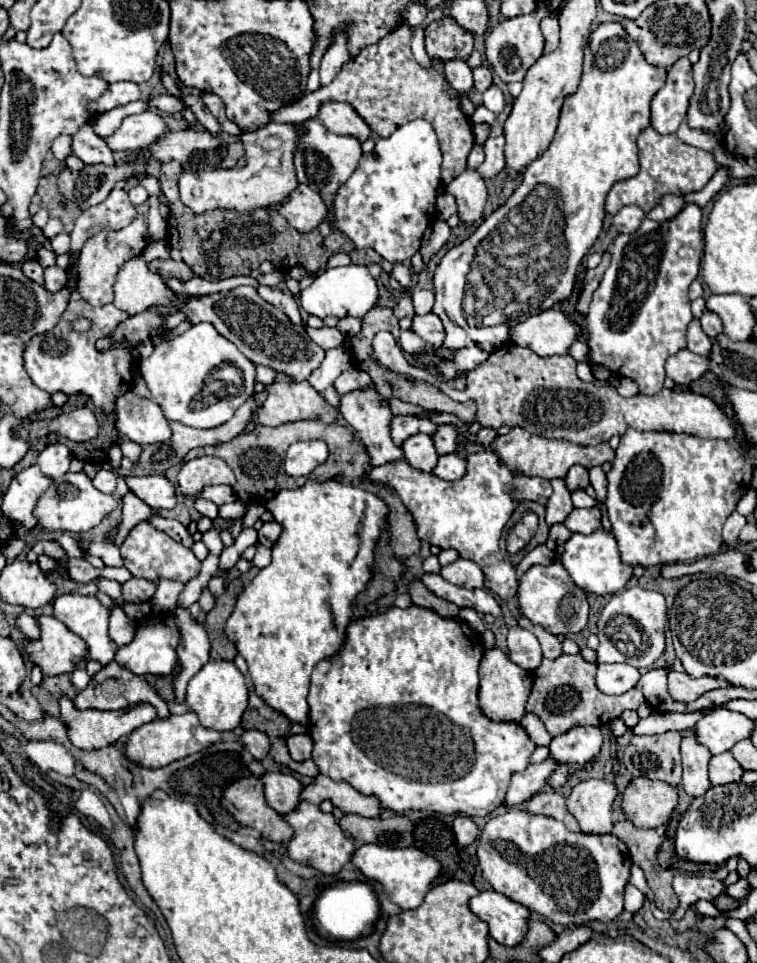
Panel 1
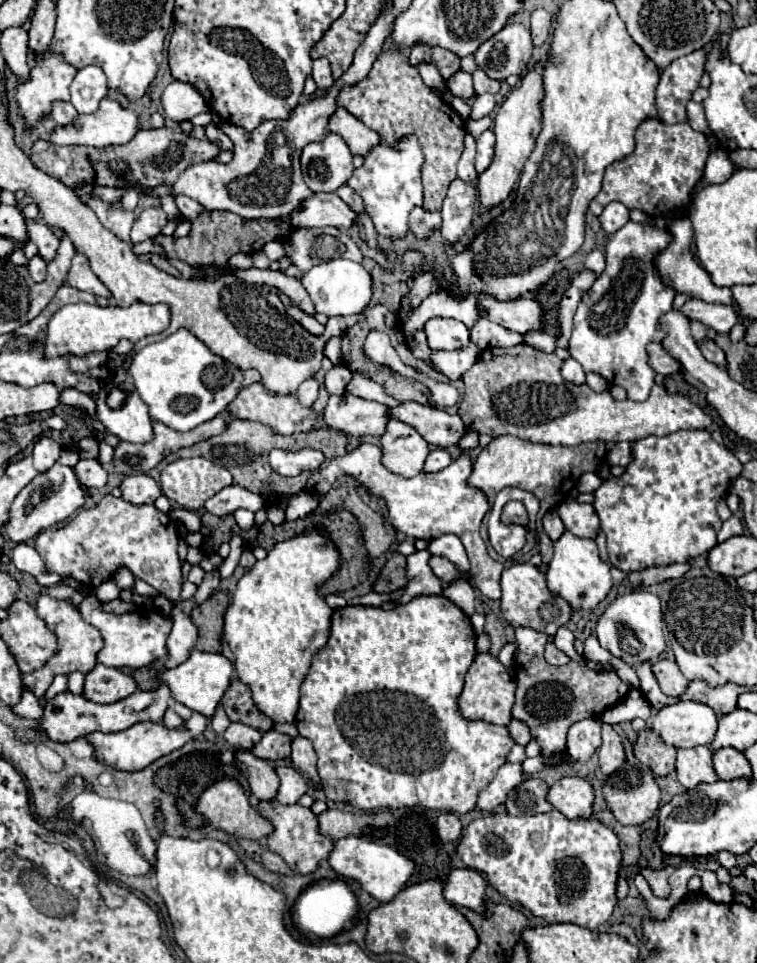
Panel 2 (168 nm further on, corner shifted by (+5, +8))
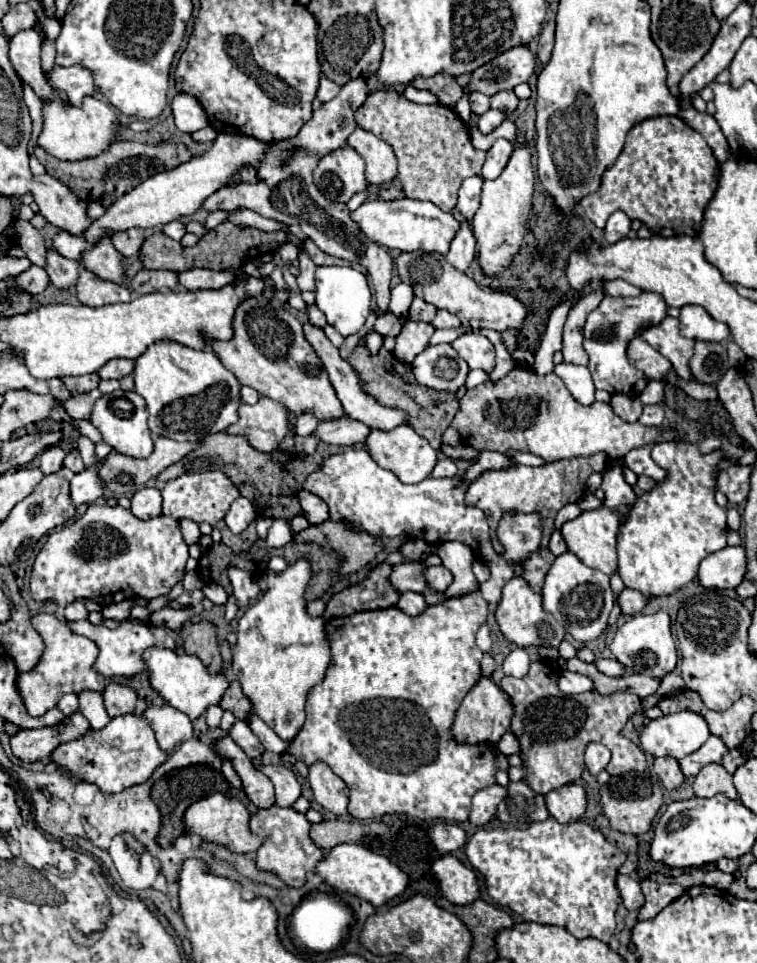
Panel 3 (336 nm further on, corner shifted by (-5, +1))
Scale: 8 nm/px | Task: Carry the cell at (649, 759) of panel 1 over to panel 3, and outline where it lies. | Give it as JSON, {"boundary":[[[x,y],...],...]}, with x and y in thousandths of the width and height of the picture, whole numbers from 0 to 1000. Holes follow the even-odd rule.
{"boundary":[[[869,786],[869,788],[864,788],[864,801],[869,803],[875,815],[882,821],[896,819],[904,813],[904,805],[898,803],[898,794],[888,786]]]}

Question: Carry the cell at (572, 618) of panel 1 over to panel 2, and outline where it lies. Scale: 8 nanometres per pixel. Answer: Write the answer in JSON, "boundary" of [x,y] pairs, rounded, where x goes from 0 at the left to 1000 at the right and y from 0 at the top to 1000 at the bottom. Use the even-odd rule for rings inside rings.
{"boundary":[[[700,584],[676,586],[663,594],[663,636],[668,646],[682,650],[700,650],[711,656],[719,656],[721,660],[732,660],[740,650],[748,650],[756,642],[756,629],[737,617],[732,617],[721,606],[721,596],[703,588]]]}

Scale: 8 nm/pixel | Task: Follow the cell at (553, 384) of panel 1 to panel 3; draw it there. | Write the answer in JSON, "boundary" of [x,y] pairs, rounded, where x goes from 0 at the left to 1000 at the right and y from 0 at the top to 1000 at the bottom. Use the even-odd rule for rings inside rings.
{"boundary":[[[679,383],[658,398],[631,400],[616,406],[594,441],[608,450],[610,460],[629,468],[695,468],[724,481],[753,475],[779,475],[790,468],[798,468],[806,477],[816,477],[845,462],[890,458],[896,454],[893,448],[877,450],[851,445],[845,439],[827,439],[814,433],[803,418],[785,416],[782,421],[766,421],[737,389],[724,387],[708,391],[700,383]]]}

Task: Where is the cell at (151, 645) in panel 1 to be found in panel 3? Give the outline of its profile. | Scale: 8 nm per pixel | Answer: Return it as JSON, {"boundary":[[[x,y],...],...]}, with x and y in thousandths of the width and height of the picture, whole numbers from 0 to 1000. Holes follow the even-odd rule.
{"boundary":[[[82,643],[100,659],[111,659],[116,664],[122,664],[129,672],[129,684],[124,688],[124,695],[137,701],[137,703],[151,703],[151,701],[180,701],[190,695],[188,682],[185,678],[196,672],[222,672],[222,674],[232,674],[235,678],[243,678],[240,672],[232,672],[230,664],[222,659],[219,653],[211,653],[206,649],[177,649],[174,645],[161,645],[153,653],[143,653],[137,649],[122,649],[119,645],[90,645]]]}

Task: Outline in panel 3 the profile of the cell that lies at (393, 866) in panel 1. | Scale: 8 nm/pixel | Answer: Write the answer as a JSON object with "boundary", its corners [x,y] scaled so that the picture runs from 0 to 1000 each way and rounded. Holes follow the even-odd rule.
{"boundary":[[[452,875],[439,880],[428,892],[417,898],[415,902],[439,923],[444,923],[446,927],[462,927],[468,931],[476,931],[486,938],[491,938],[494,942],[507,940],[510,936],[520,934],[523,929],[528,929],[536,919],[539,919],[539,911],[536,907],[531,907],[513,890],[507,888],[497,888],[489,882],[478,880],[478,877],[468,877],[468,875]]]}

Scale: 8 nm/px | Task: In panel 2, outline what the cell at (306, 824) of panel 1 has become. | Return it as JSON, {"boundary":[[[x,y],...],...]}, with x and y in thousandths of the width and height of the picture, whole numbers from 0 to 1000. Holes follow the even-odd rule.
{"boundary":[[[354,831],[354,833],[341,833],[341,843],[362,856],[362,864],[354,868],[354,881],[370,887],[391,908],[415,906],[423,893],[433,891],[433,887],[441,883],[441,872],[423,866],[420,847],[410,839],[402,839],[396,835],[378,837],[370,835],[367,831]]]}

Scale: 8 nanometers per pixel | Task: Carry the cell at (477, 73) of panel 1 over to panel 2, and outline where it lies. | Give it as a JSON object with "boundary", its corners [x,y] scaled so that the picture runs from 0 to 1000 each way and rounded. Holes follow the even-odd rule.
{"boundary":[[[631,71],[624,79],[626,79],[626,91],[629,91],[629,98],[639,98],[639,96],[650,96],[650,98],[655,98],[655,96],[658,96],[661,85],[645,81],[634,71]]]}

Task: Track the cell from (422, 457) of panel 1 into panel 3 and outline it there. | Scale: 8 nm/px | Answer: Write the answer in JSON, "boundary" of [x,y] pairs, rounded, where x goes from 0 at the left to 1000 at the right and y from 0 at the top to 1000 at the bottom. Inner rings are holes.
{"boundary":[[[528,441],[513,450],[502,450],[502,445],[491,445],[481,458],[481,464],[502,485],[520,489],[534,502],[560,499],[563,495],[571,493],[571,487],[576,483],[576,466],[571,466],[568,460],[539,441]]]}

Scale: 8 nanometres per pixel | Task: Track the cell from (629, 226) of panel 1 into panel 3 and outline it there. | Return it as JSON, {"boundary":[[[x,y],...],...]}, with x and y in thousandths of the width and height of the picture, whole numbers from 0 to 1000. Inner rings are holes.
{"boundary":[[[814,219],[806,223],[801,236],[798,236],[798,248],[803,252],[814,252],[819,248],[824,248],[832,240],[832,227],[824,219]]]}

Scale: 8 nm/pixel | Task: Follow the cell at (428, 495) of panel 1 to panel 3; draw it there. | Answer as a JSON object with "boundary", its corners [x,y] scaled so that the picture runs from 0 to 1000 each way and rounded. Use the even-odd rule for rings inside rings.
{"boundary":[[[465,464],[454,470],[436,472],[423,479],[420,487],[407,493],[402,508],[420,514],[436,526],[436,537],[444,543],[460,543],[468,549],[483,551],[494,558],[547,558],[568,566],[581,566],[589,562],[608,562],[624,568],[629,580],[647,589],[647,601],[634,607],[639,622],[655,628],[663,620],[663,610],[676,601],[676,591],[671,587],[674,578],[661,578],[647,564],[645,541],[639,533],[629,526],[613,524],[616,506],[608,497],[573,497],[565,495],[555,502],[531,502],[518,489],[505,487],[483,466]]]}

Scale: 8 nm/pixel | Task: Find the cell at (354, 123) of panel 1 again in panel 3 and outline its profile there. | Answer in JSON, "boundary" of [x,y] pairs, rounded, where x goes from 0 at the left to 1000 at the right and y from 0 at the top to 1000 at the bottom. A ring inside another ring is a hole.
{"boundary":[[[473,132],[460,142],[460,151],[470,155],[483,167],[483,188],[489,192],[505,194],[523,186],[523,161],[510,146]]]}

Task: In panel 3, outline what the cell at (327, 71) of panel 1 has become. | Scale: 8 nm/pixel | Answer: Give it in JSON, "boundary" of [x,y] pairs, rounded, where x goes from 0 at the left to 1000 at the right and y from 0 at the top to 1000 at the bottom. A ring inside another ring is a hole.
{"boundary":[[[425,80],[425,82],[423,82],[423,90],[420,90],[420,103],[423,103],[425,107],[431,107],[431,105],[441,103],[446,97],[449,97],[449,90],[446,90],[441,84],[436,84],[433,80]]]}

